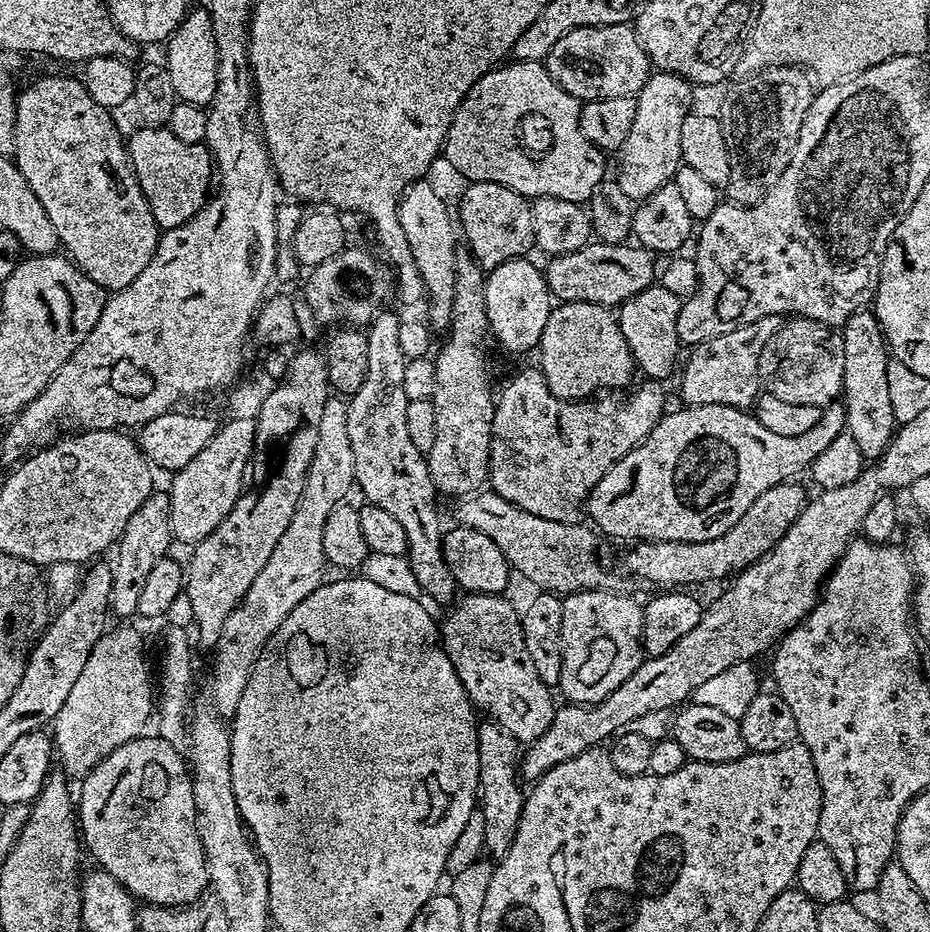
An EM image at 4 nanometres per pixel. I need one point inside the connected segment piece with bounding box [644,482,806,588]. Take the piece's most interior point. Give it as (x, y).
(774, 510)

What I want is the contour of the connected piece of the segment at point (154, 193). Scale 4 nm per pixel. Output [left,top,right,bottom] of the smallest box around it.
[127,126,214,228]

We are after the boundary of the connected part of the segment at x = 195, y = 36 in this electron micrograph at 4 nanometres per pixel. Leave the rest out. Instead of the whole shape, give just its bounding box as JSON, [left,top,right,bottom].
[162,7,218,106]

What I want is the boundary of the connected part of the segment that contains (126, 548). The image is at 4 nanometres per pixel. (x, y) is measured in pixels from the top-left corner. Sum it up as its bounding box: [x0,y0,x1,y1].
[110,490,174,615]

